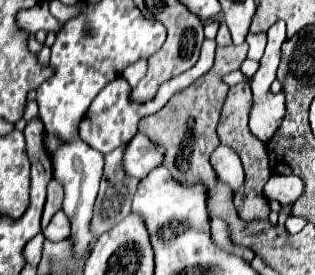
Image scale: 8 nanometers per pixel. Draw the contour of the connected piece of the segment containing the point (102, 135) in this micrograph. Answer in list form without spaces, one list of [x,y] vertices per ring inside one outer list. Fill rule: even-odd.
[[[205,39],[203,47],[201,47],[201,57],[199,57],[199,61],[197,61],[189,71],[185,71],[183,75],[177,75],[175,79],[169,79],[167,83],[161,83],[155,99],[151,99],[151,101],[147,101],[147,103],[135,103],[135,101],[131,99],[131,85],[129,85],[123,77],[117,77],[115,81],[111,81],[109,85],[105,85],[105,87],[101,89],[101,93],[93,99],[89,111],[87,111],[85,117],[83,117],[83,127],[81,127],[83,139],[85,139],[91,147],[95,147],[97,151],[103,151],[103,153],[109,153],[109,151],[121,147],[123,143],[127,143],[127,141],[131,139],[131,135],[137,133],[137,123],[139,123],[141,117],[147,117],[147,115],[151,115],[151,113],[157,113],[157,111],[171,99],[173,93],[185,89],[187,85],[191,85],[195,79],[199,79],[201,75],[205,75],[205,73],[213,67],[215,49],[217,49],[215,39]]]

